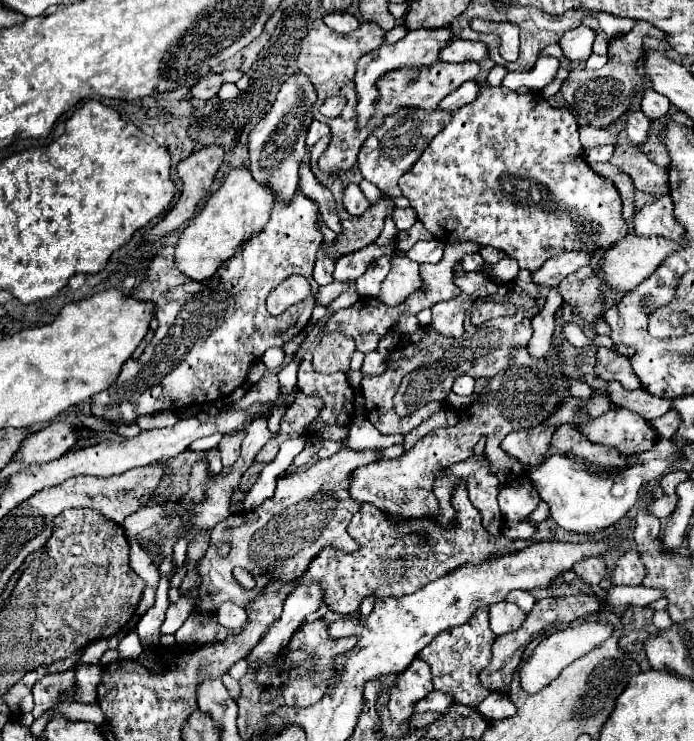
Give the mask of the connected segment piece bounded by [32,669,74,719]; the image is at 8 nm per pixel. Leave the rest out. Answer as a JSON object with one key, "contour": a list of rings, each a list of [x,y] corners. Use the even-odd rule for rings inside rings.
{"contour":[[[74,669],[42,677],[32,689],[32,695],[34,695],[32,715],[34,715],[34,719],[42,717],[42,713],[52,705],[52,701],[58,697],[58,693],[62,689],[70,689],[70,687],[74,687]]]}

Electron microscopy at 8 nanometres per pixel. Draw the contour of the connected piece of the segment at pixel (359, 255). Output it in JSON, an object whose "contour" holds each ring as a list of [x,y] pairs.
{"contour":[[[394,243],[390,245],[368,245],[356,253],[348,253],[344,257],[340,257],[336,261],[336,269],[334,269],[334,279],[336,281],[352,281],[358,279],[360,275],[366,273],[366,269],[370,267],[370,263],[374,263],[380,257],[390,257],[394,255]]]}

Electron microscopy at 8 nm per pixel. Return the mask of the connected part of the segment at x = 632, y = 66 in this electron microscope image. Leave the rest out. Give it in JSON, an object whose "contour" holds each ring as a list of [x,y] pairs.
{"contour":[[[636,21],[634,29],[630,33],[616,37],[610,43],[608,65],[604,65],[600,71],[590,71],[590,73],[594,73],[594,81],[588,79],[586,69],[574,69],[574,71],[570,71],[562,89],[554,97],[550,97],[548,103],[554,107],[566,107],[568,111],[572,111],[578,125],[592,125],[598,129],[606,129],[610,123],[614,123],[620,115],[624,115],[628,111],[636,91],[642,85],[642,77],[638,75],[638,65],[640,65],[640,57],[644,51],[644,45],[642,45],[644,37],[662,40],[665,39],[665,34],[664,31],[650,25],[648,21]]]}

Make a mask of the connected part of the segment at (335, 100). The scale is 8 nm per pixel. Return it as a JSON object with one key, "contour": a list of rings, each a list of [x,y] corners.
{"contour":[[[328,97],[328,99],[322,103],[320,113],[322,113],[324,117],[328,117],[328,119],[334,119],[334,117],[340,115],[340,111],[344,109],[344,105],[346,105],[346,99],[344,99],[344,97]]]}

